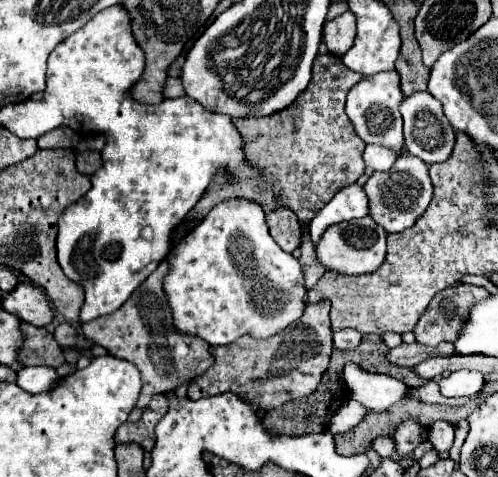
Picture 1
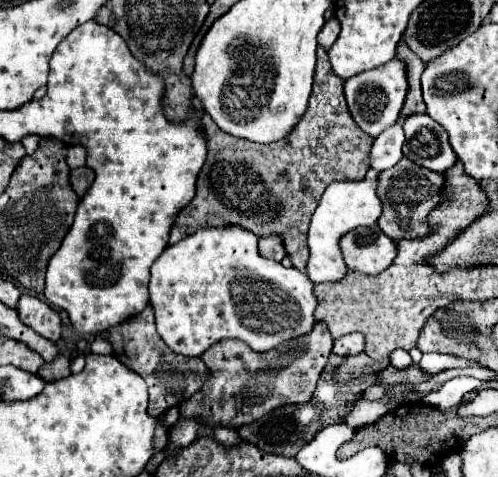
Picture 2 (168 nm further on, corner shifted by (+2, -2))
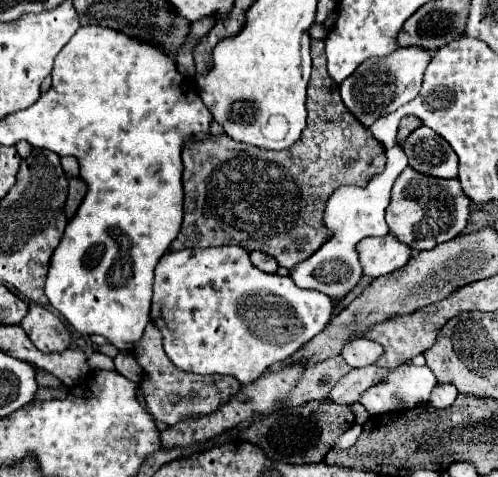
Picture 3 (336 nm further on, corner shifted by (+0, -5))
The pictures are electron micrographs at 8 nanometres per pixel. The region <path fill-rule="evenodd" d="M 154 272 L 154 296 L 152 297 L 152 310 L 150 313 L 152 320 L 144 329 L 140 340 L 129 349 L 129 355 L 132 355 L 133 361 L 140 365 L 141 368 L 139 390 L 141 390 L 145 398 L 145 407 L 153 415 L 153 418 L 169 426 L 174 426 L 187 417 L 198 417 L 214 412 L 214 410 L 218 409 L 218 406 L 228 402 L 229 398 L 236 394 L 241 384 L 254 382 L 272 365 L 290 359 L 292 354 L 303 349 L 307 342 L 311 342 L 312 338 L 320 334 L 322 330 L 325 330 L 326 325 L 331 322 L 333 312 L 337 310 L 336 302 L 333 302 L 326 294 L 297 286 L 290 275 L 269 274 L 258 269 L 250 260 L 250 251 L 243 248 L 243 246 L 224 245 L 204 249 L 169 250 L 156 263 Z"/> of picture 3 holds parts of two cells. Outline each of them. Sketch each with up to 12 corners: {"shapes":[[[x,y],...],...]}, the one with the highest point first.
{"shapes":[[[238,245],[167,251],[152,323],[185,372],[254,382],[336,302]],[[150,321],[129,349],[157,421],[174,426],[218,409],[234,376],[177,368]]]}

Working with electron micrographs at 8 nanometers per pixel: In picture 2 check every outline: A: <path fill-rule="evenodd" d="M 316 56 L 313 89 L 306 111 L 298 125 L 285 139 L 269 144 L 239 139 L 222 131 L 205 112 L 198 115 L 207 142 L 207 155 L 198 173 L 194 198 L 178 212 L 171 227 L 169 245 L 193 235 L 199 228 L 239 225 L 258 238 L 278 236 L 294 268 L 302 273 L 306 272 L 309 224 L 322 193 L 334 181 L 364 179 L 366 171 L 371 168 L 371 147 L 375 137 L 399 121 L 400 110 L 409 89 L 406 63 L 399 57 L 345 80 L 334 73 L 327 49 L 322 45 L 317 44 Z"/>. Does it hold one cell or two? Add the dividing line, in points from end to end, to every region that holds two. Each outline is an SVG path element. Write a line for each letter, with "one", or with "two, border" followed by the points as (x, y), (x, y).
A: two, border (344, 79), (343, 92), (349, 115), (364, 132), (374, 137)

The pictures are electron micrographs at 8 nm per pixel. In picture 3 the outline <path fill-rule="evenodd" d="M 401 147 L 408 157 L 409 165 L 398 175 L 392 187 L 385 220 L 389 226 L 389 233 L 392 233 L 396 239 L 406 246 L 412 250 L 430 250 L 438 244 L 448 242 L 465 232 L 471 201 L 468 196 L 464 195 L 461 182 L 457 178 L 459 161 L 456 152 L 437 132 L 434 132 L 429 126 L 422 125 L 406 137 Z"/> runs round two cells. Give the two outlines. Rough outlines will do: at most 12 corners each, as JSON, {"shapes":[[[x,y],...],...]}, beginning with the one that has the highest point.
{"shapes":[[[429,126],[401,147],[414,170],[457,178],[456,152]],[[408,167],[385,220],[412,250],[465,232],[470,198],[458,178]]]}

